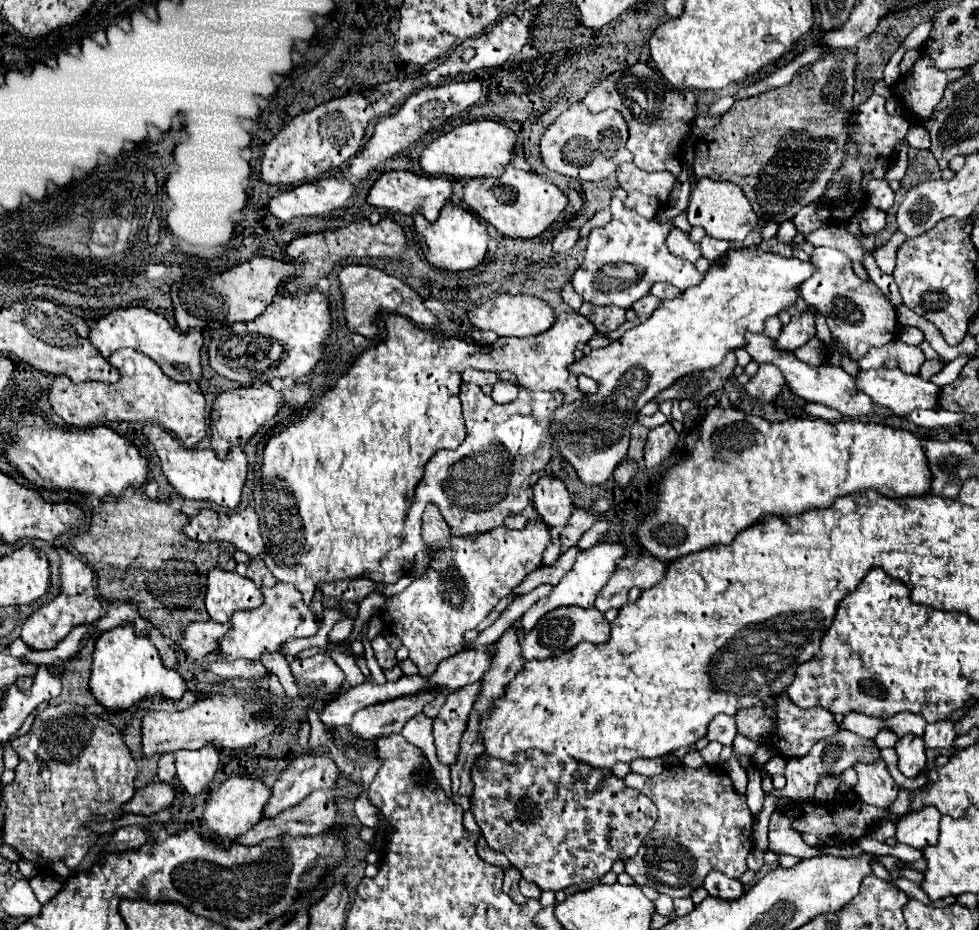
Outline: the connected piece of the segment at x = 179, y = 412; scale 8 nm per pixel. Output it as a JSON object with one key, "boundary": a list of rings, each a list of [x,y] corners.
{"boundary":[[[116,350],[110,360],[120,370],[120,382],[72,382],[66,376],[56,376],[50,388],[50,404],[54,412],[76,428],[94,428],[106,422],[156,422],[164,430],[172,432],[186,448],[194,448],[206,436],[204,408],[206,400],[202,392],[188,382],[170,380],[160,366],[136,352],[136,350]]]}

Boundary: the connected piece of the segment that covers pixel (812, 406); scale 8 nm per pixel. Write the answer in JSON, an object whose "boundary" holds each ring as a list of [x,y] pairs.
{"boundary":[[[806,402],[802,406],[804,410],[804,416],[810,416],[810,418],[820,418],[820,420],[826,420],[826,422],[836,422],[836,420],[842,420],[842,414],[824,406],[824,404],[816,404],[816,402]]]}

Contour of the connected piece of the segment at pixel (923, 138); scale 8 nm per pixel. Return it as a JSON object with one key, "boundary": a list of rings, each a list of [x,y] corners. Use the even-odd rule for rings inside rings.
{"boundary":[[[910,126],[906,140],[912,148],[930,148],[930,136],[924,126]]]}

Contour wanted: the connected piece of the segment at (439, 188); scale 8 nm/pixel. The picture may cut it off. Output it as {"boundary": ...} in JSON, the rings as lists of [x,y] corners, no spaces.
{"boundary":[[[386,172],[382,174],[374,188],[368,194],[368,202],[372,206],[388,208],[402,214],[422,214],[426,220],[436,222],[440,216],[440,210],[448,204],[452,196],[452,182],[440,176],[420,176],[414,172]]]}

